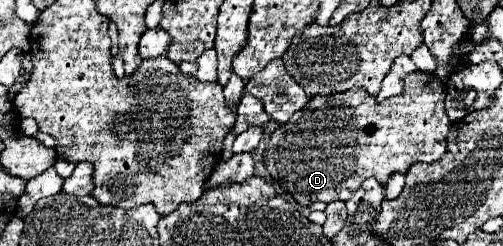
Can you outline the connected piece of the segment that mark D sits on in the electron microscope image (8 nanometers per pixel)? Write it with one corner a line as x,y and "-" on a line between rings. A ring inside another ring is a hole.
414,71
404,79
404,91
382,103
368,95
364,89
348,89
334,95
312,97
304,109
296,111
292,119
280,125
268,143
264,153
264,165
270,177
290,193
300,205
310,205
314,201
348,201
364,179
376,177
386,183
392,173
406,173
414,163
432,163
446,153
446,135
450,131
450,119
446,115
444,99
446,85
434,75
424,71

